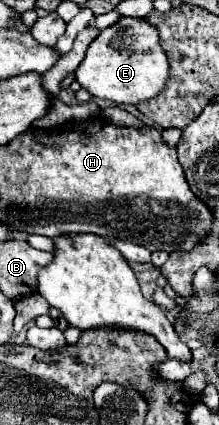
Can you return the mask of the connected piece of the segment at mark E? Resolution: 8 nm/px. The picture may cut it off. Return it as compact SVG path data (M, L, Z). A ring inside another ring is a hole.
M121 17L115 25L103 29L99 37L89 45L85 59L75 71L77 81L93 97L115 103L137 103L153 99L163 91L169 75L167 57L159 47L159 35L145 19Z

